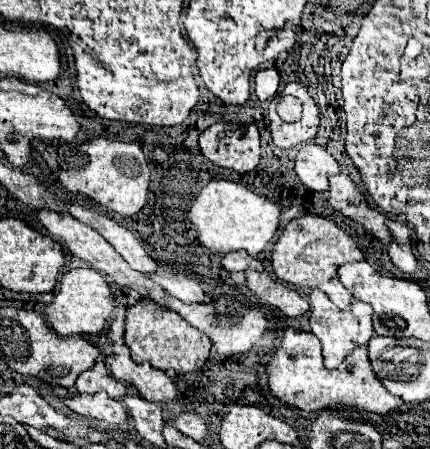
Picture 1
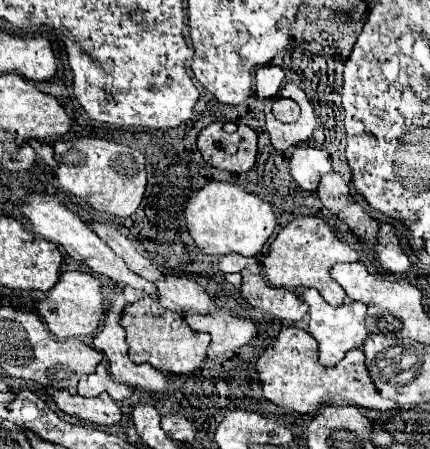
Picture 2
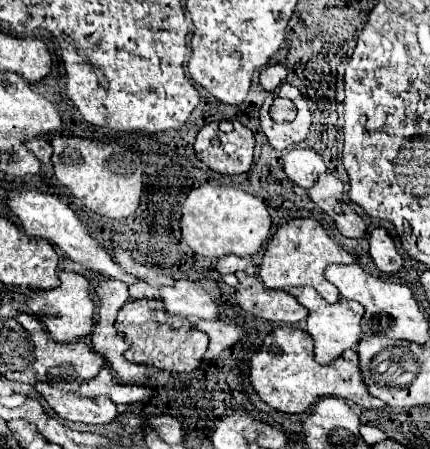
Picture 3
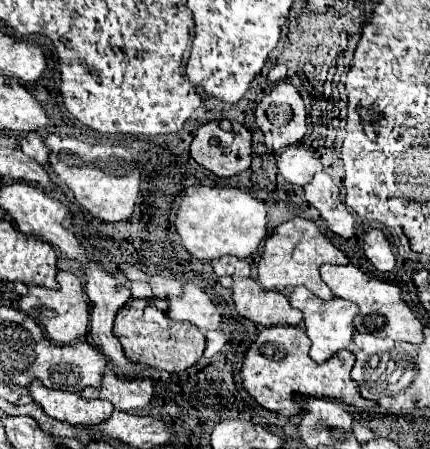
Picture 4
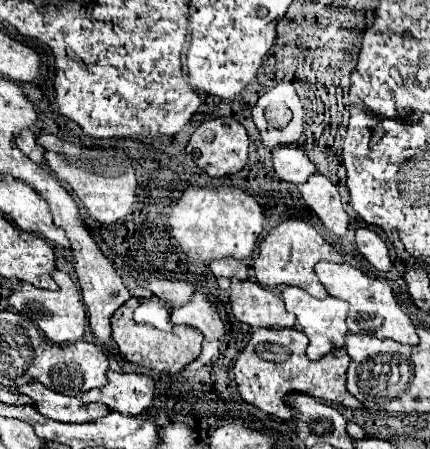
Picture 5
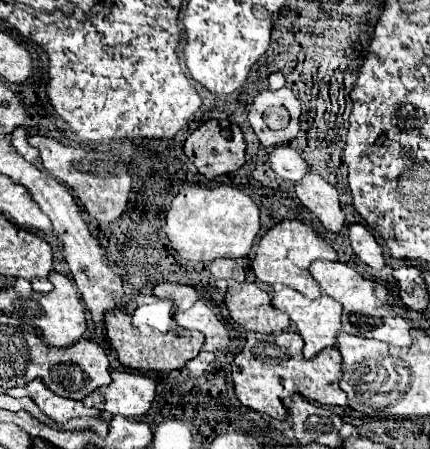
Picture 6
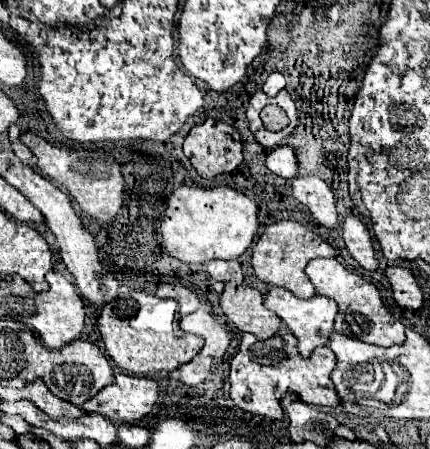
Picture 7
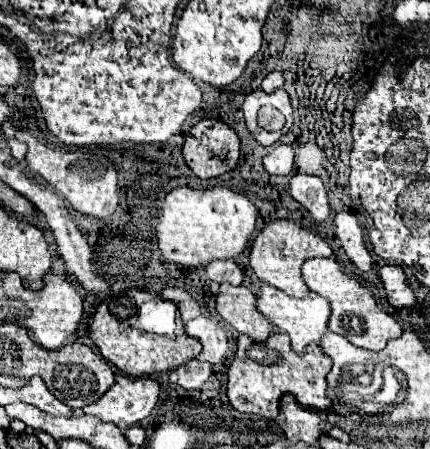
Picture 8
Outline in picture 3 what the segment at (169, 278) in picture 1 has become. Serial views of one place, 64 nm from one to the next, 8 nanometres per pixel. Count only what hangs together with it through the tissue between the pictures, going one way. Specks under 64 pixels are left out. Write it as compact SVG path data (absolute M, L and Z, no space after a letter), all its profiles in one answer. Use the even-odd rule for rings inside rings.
M174 280L172 286L162 286L160 300L170 314L180 314L192 322L218 316L218 308L208 292L190 280Z

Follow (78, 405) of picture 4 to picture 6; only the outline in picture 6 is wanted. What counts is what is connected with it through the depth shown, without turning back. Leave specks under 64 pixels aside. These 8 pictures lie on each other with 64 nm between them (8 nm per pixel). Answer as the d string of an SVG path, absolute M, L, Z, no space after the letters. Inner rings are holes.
M40 378L32 380L30 384L22 386L22 388L12 388L6 390L6 394L14 396L14 398L22 398L28 396L32 398L38 408L56 424L64 424L72 418L82 418L82 416L100 416L102 410L98 408L86 408L82 402L78 400L70 400L70 398L60 398L56 396L52 390L48 390Z

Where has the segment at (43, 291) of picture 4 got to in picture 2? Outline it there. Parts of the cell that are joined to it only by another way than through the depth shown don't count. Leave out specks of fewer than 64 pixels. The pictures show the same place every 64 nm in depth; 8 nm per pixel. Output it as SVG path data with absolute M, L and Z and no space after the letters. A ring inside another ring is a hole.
M64 272L60 276L60 282L46 292L46 300L36 304L38 314L42 316L42 320L48 324L48 330L64 340L64 338L72 338L72 336L86 336L86 334L94 334L106 314L106 306L104 306L104 294L102 294L102 282L90 274L90 272Z

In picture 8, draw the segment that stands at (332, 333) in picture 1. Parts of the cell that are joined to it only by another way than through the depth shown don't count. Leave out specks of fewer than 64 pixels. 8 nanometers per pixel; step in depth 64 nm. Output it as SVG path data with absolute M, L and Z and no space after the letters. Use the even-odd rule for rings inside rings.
M262 284L256 306L266 318L272 320L274 326L278 326L282 332L286 332L290 336L292 350L296 354L302 354L310 342L320 342L320 338L328 332L328 320L330 320L330 314L332 314L332 306L322 296L310 294L306 298L298 300L298 298L288 296L286 292L280 292L278 288L274 288L270 284Z

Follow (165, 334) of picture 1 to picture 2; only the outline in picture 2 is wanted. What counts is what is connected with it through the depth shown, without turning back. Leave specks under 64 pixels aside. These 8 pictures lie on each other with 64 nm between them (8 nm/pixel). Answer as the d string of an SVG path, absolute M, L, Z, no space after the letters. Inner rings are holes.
M144 296L142 300L128 304L124 308L122 326L126 330L126 342L130 346L128 351L130 360L136 364L148 362L162 372L192 374L204 362L206 350L210 346L208 334L192 330L178 312L164 308L158 300L150 296Z

